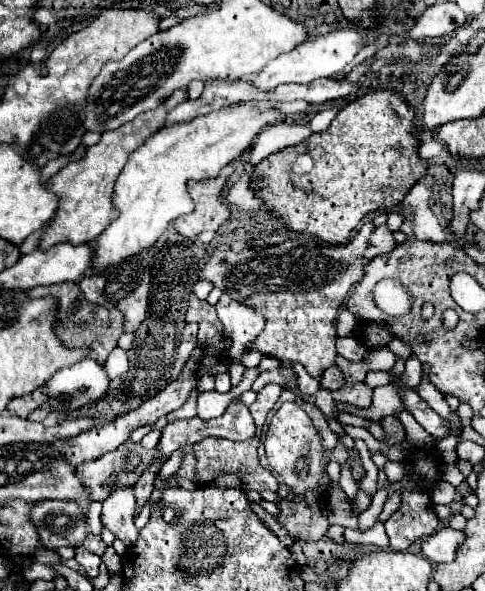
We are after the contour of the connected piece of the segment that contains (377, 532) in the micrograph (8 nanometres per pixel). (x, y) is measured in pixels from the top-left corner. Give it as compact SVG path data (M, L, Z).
M376 522L370 529L364 532L346 528L345 542L362 545L376 545L379 547L386 547L389 545L389 539L385 533L383 522Z

